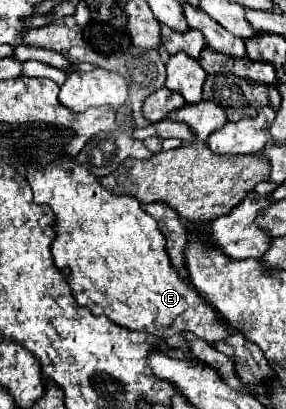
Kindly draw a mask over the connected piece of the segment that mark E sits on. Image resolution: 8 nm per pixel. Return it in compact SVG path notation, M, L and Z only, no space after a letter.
M68 156L42 168L38 168L38 164L28 164L26 180L34 192L34 202L48 204L56 216L56 238L52 242L54 264L66 272L66 280L80 306L86 306L94 316L106 316L128 330L140 330L160 338L164 346L159 351L179 360L185 359L189 351L185 340L188 332L208 344L216 344L230 336L230 326L226 320L220 318L206 298L202 298L172 266L166 254L164 234L160 232L156 220L144 212L142 204L134 196L106 190L86 164L78 164Z

